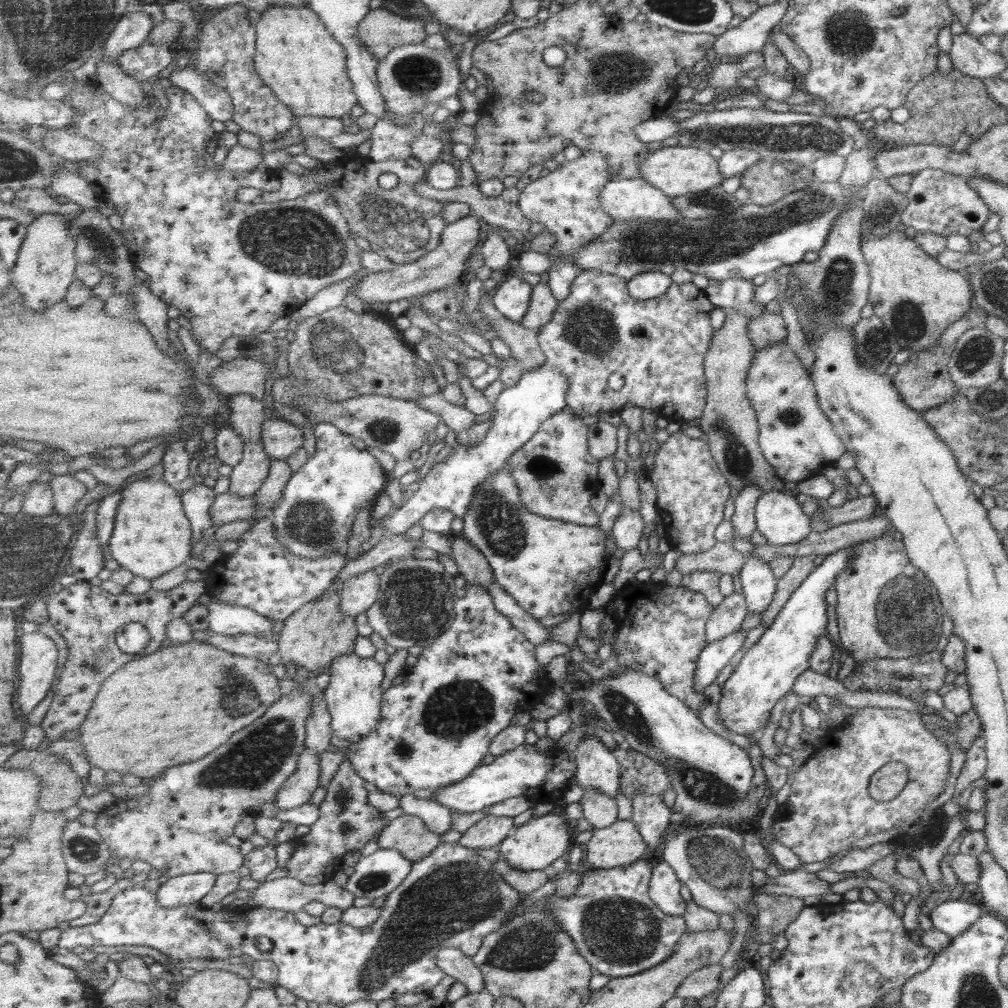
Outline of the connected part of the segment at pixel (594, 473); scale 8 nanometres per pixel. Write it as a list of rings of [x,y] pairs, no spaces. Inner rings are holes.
[[[570,406],[549,418],[542,428],[560,428],[560,422],[566,424],[566,432],[562,432],[556,440],[556,446],[550,446],[546,452],[518,451],[512,458],[514,476],[522,488],[522,496],[527,507],[540,516],[566,520],[572,523],[599,526],[601,514],[592,508],[592,498],[600,492],[601,460],[593,455],[590,446],[589,424],[585,418],[576,413]]]

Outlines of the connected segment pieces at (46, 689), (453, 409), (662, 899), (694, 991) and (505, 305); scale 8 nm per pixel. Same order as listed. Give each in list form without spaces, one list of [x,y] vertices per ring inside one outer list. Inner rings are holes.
[[[36,631],[26,633],[21,638],[22,684],[18,688],[17,705],[22,716],[32,714],[54,686],[58,666],[60,666],[60,648],[58,644]]]
[[[442,390],[434,396],[425,396],[416,401],[429,411],[438,413],[451,430],[456,430],[459,434],[465,433],[476,424],[476,414],[465,406],[458,406],[446,400]]]
[[[656,860],[651,892],[664,912],[685,916],[689,902],[682,896],[683,888],[684,884],[676,869],[669,862]]]
[[[718,963],[693,972],[679,988],[677,996],[685,998],[685,1000],[689,998],[702,1000],[704,997],[714,994],[719,987],[720,975],[723,970]]]
[[[513,274],[493,292],[495,305],[508,317],[522,323],[530,310],[535,286]]]

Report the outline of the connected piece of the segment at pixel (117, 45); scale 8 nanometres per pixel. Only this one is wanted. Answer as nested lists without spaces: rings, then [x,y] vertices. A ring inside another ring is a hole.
[[[128,12],[106,44],[107,58],[119,58],[131,48],[140,48],[152,34],[156,21],[148,12]]]

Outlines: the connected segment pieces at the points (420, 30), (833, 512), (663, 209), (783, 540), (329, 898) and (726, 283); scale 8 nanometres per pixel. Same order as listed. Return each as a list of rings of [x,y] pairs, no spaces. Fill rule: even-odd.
[[[383,7],[371,11],[362,21],[358,36],[379,59],[407,44],[422,44],[429,37],[422,20],[406,18]]]
[[[873,494],[869,496],[860,495],[857,498],[849,499],[842,506],[826,507],[823,510],[823,519],[829,520],[834,525],[862,520],[870,518],[877,506],[877,498]]]
[[[614,178],[601,194],[602,208],[615,221],[647,219],[652,221],[678,221],[681,213],[674,206],[674,200],[661,188],[656,188],[649,180],[642,178]]]
[[[761,493],[756,506],[757,529],[773,545],[796,544],[811,533],[811,517],[802,511],[795,493]]]
[[[289,875],[260,883],[252,891],[248,906],[250,908],[271,908],[279,911],[302,912],[311,902],[325,902],[344,911],[354,906],[356,895],[347,887],[329,881],[319,885],[309,885]]]
[[[734,278],[722,280],[714,286],[705,289],[708,299],[721,309],[733,308],[750,317],[762,314],[766,311],[765,305],[761,305],[756,299],[756,287],[751,280]]]

